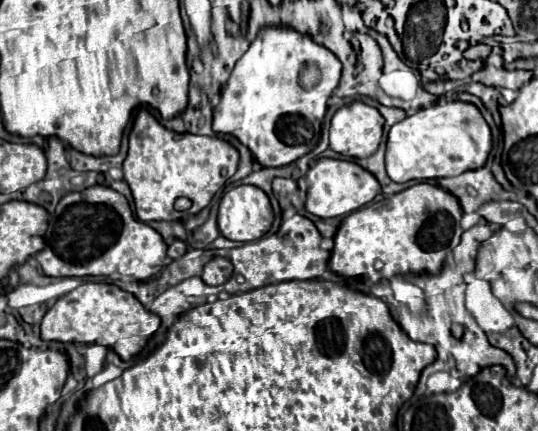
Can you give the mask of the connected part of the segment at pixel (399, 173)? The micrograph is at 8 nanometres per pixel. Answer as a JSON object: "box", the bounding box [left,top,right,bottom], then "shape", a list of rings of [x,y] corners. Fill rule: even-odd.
{"box":[386,101,490,183],"shape":[[[440,101],[392,125],[386,143],[386,173],[396,183],[460,175],[482,167],[490,147],[490,127],[476,105],[464,101]]]}

